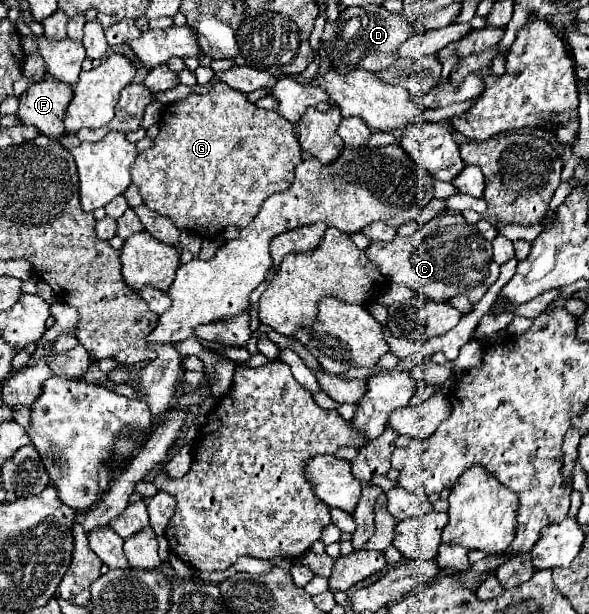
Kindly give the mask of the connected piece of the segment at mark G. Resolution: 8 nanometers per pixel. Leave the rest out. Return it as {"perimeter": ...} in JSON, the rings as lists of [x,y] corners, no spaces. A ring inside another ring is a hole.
{"perimeter":[[[217,82],[207,94],[189,94],[163,108],[159,134],[153,146],[137,156],[131,166],[131,176],[139,186],[145,206],[167,216],[179,230],[195,232],[201,238],[213,238],[223,232],[225,226],[249,226],[265,198],[293,184],[293,172],[299,162],[301,146],[291,122],[285,122],[275,110],[257,108],[249,102],[247,94]]]}

